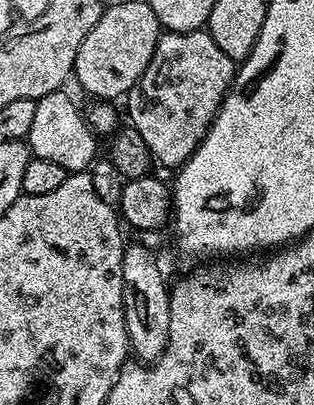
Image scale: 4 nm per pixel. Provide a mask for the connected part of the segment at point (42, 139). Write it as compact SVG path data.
M61 88L36 99L34 120L30 123L26 141L31 157L51 160L69 172L84 172L96 158L98 138L88 125L85 111L76 107L75 100L66 91L67 89Z

